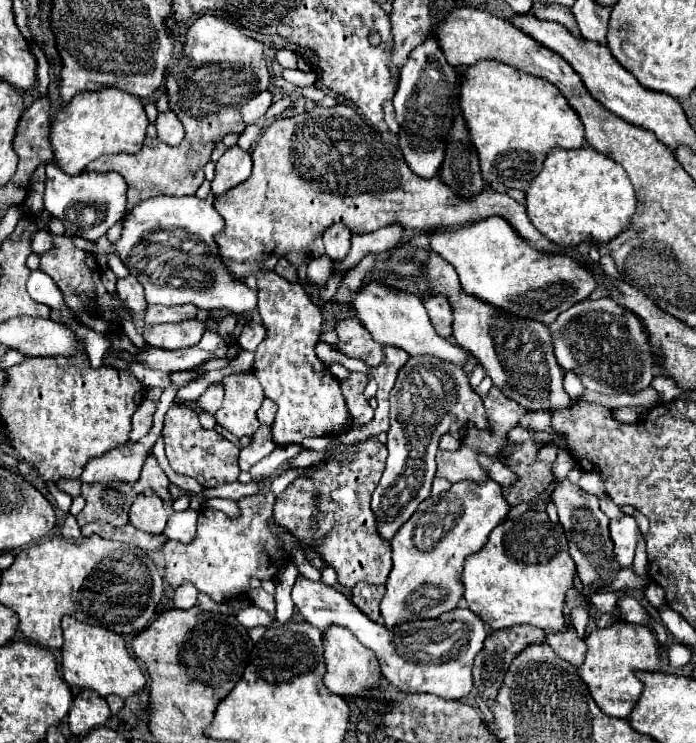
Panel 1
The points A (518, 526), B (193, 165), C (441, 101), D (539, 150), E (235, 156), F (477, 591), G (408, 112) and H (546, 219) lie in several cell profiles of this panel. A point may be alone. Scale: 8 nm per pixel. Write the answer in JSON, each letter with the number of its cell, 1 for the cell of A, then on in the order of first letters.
{"A":1,"B":2,"C":3,"D":4,"E":5,"F":1,"G":3,"H":6}

